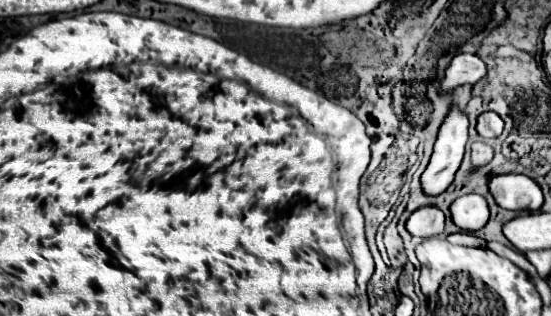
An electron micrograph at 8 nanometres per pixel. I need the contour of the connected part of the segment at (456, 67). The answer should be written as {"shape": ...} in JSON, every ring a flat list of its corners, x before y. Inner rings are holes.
{"shape":[[459,55,455,57,455,61,451,61,445,79,443,79,443,89,453,89,457,85,473,85,477,81,481,81,487,75,487,65,477,57,477,55]]}

